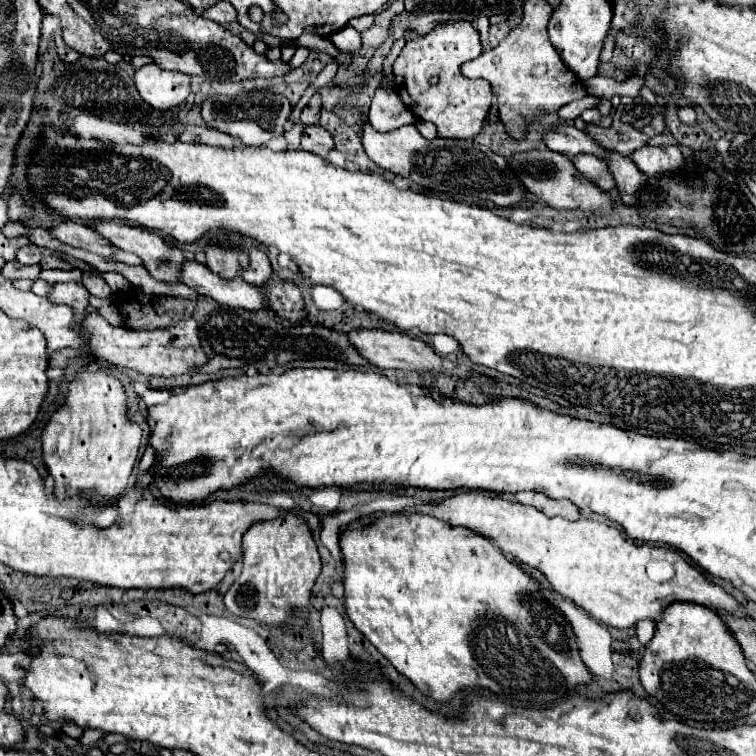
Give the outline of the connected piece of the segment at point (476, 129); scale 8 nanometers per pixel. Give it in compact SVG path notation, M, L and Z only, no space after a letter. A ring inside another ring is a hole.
M448 22L438 24L422 38L410 40L396 58L394 76L400 98L416 118L436 124L438 136L468 140L480 134L492 102L492 86L484 78L470 80L460 72L460 66L480 56L480 52L480 36L470 22ZM432 76L438 76L438 84L430 84Z

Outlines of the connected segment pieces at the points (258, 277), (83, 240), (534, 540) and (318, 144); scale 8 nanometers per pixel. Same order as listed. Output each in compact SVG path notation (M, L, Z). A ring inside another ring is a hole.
M254 246L250 250L250 264L248 264L248 270L242 274L242 278L248 282L248 284L266 284L270 278L272 278L272 268L270 268L270 260L268 256L258 248Z
M74 222L60 224L54 230L50 230L50 234L54 238L58 238L60 242L64 242L64 244L70 244L74 248L84 248L84 250L90 250L90 252L96 252L96 254L100 254L104 258L110 258L114 254L110 240L104 240L92 228L82 226L82 224L74 224Z
M460 492L422 506L410 506L404 512L430 514L450 526L464 526L480 532L494 540L506 558L540 570L556 592L606 626L622 630L636 626L640 620L658 622L664 608L674 602L692 602L714 610L726 610L730 616L748 616L744 604L740 604L722 586L712 584L676 550L668 546L636 544L624 538L618 528L604 522L588 518L576 522L548 518L534 506L474 492Z
M306 126L302 136L302 148L318 156L328 156L330 150L334 150L334 138L328 130L320 126Z

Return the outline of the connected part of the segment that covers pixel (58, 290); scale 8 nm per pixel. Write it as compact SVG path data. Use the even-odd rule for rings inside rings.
M66 282L66 284L54 284L54 290L48 296L48 300L56 304L68 304L76 312L76 324L78 324L84 312L88 310L88 296L90 296L88 290L78 282Z

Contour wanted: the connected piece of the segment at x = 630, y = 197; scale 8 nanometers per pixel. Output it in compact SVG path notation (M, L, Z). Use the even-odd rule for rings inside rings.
M612 152L606 162L610 172L614 174L622 202L628 206L636 206L636 192L640 192L640 184L646 184L646 176L636 168L636 164L632 164L630 158L620 156L618 152Z

